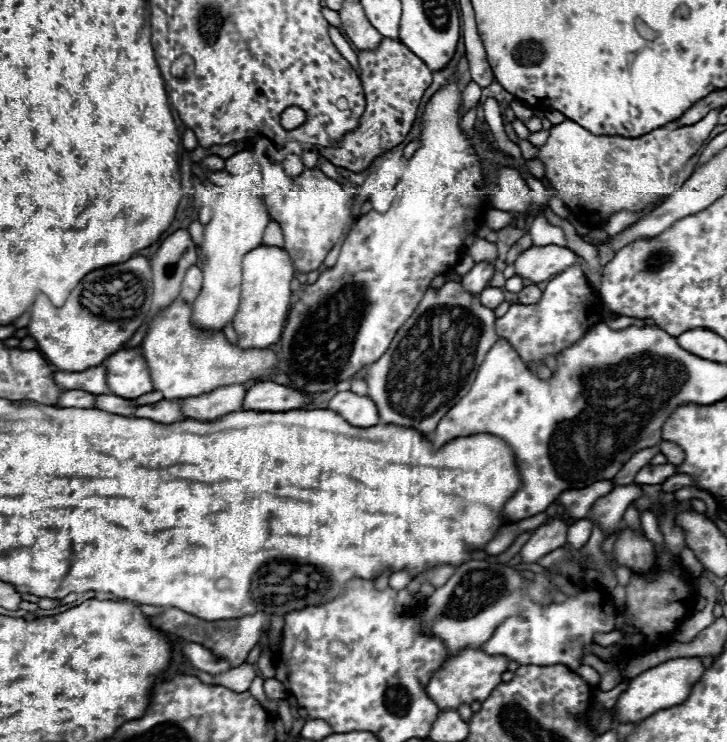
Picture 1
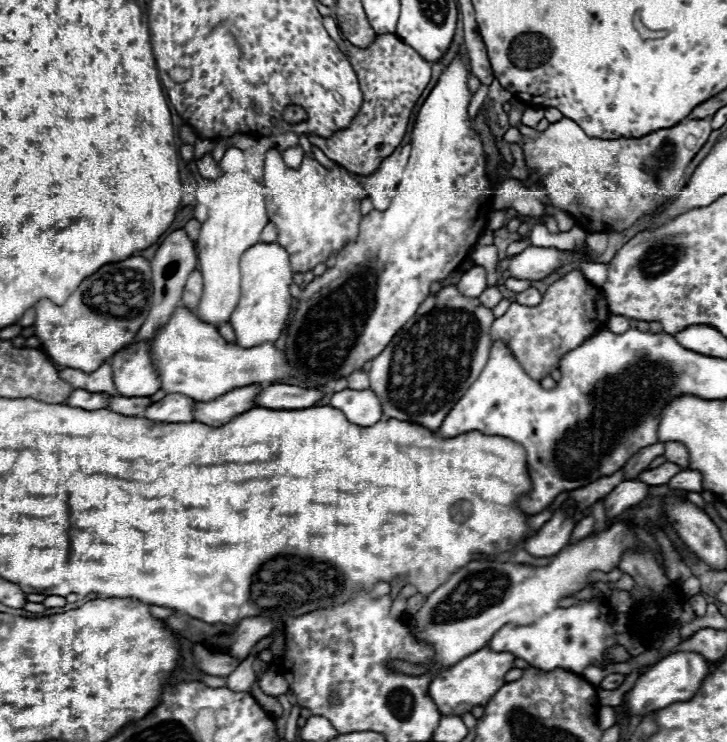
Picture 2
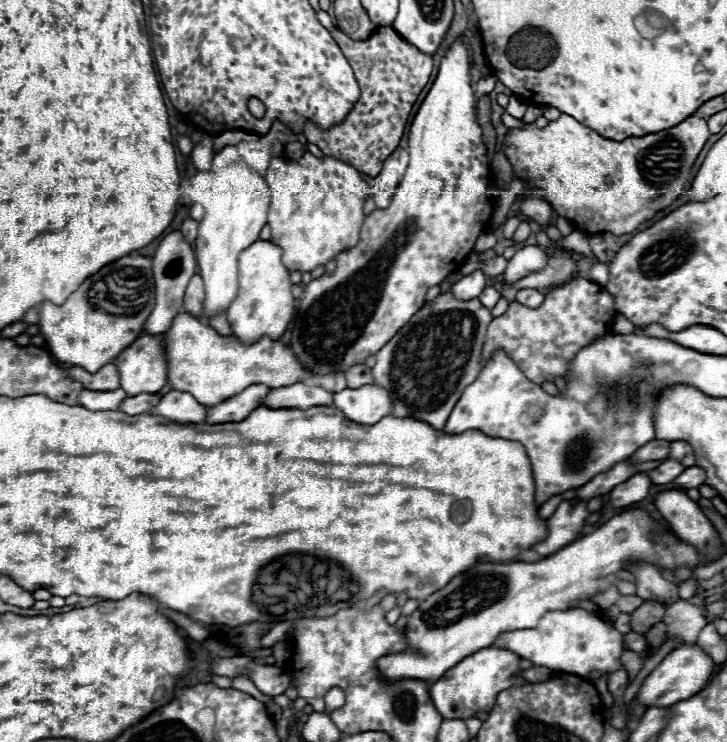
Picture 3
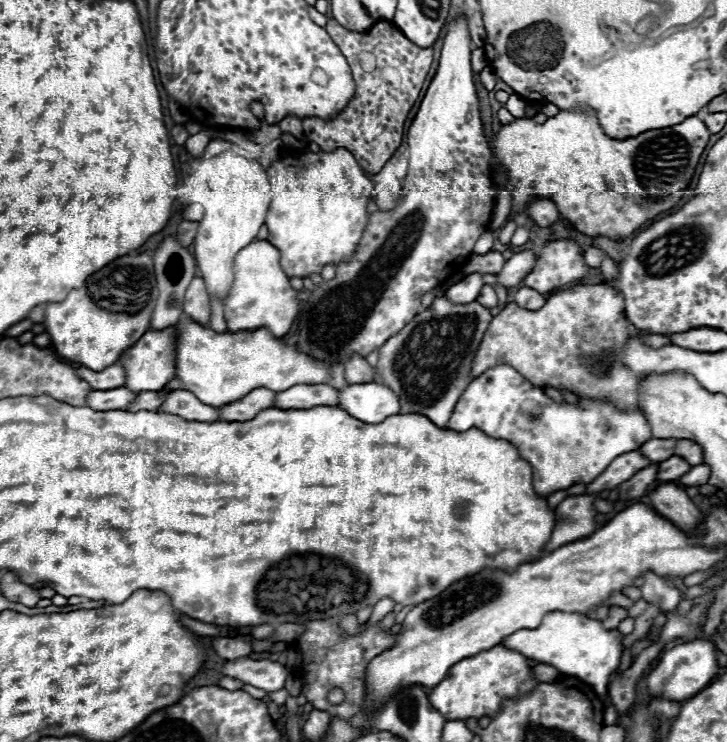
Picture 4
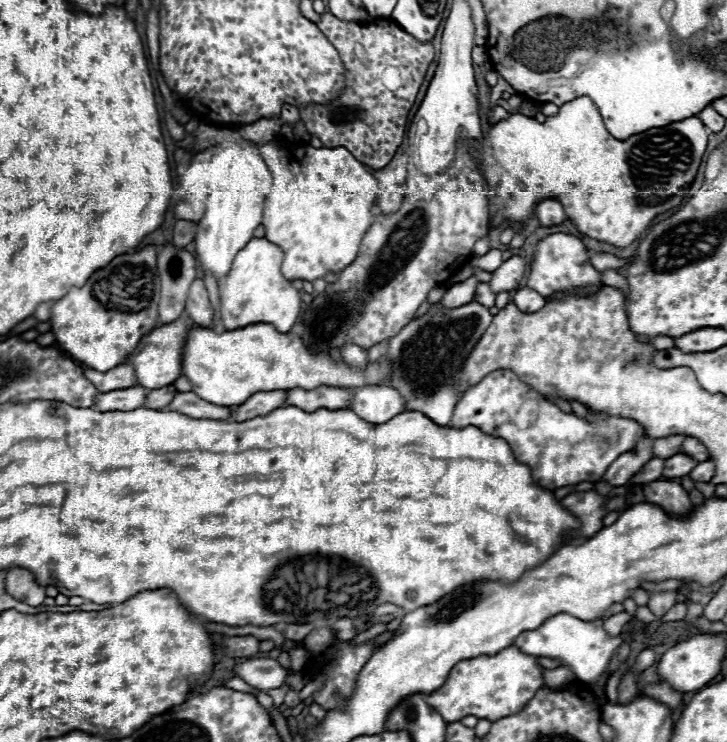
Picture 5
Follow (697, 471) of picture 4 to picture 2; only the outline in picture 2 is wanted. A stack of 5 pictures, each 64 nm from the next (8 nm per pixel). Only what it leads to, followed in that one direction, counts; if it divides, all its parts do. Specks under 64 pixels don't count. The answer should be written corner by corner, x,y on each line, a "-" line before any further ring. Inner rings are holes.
682,470
676,474
670,482
668,488
672,490
688,490
688,492
702,492
702,476
696,470

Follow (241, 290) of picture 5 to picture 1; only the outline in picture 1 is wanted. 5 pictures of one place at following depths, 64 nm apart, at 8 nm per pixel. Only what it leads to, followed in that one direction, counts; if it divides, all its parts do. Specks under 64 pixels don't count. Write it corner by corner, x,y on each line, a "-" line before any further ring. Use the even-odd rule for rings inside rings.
258,246
250,250
242,260
242,298
236,318
232,322
238,334
240,348
270,348
280,340
284,322
288,318
290,308
290,280
294,276
294,264
286,250

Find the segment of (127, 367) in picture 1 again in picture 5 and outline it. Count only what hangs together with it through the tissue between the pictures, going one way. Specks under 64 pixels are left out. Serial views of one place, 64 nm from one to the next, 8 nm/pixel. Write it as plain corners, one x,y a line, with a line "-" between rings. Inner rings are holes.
178,318
172,324
154,328
148,336
144,336
144,340
140,340
140,344
134,348
132,356
128,356
126,364
130,364
134,368
134,376
136,376
136,384
140,388
148,388
148,390
158,390
164,386
170,386
180,374
182,374
182,346
186,340
186,334
190,330
190,322
188,318

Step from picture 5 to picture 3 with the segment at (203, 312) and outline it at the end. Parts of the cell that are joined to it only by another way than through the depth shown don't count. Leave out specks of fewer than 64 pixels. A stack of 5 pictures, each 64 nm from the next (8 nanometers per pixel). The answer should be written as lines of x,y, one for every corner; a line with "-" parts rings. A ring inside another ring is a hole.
194,274
188,288
186,288
184,310
190,312
192,316
200,316
202,302
204,302
204,284
202,284
202,278
198,274

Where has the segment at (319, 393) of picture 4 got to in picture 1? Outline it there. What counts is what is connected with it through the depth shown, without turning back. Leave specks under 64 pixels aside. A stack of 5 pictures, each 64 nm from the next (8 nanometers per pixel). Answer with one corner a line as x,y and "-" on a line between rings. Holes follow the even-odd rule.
258,382
248,388
242,410
258,410
258,412
288,412
298,410
308,404
312,396
306,396
288,386
280,386
274,382

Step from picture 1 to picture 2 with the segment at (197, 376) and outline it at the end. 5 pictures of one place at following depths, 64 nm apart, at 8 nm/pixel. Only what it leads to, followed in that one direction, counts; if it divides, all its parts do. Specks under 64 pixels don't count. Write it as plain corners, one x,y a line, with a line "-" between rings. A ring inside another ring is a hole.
178,306
170,320
148,340
150,358
166,394
182,394
192,400
212,400
232,388
248,384
274,384
290,376
290,366
284,354
272,344
240,348
228,344
214,326
204,324
192,310

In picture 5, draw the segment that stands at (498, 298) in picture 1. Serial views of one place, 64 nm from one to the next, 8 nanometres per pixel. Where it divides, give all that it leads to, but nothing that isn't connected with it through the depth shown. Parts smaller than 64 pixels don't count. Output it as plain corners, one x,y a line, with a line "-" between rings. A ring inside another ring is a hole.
480,282
478,288
476,288
476,296
474,296
474,300
480,302
482,306
486,306
486,308
492,308
494,302
496,302
496,294
492,292
492,288
490,288
488,284

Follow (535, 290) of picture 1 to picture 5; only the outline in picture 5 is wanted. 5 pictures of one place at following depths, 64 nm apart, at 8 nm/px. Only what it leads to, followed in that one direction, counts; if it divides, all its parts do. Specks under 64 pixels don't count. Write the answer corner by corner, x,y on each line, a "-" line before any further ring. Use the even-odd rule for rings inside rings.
520,288
520,290
516,290
512,302
524,312
538,312
540,308
546,306
548,300
530,288

